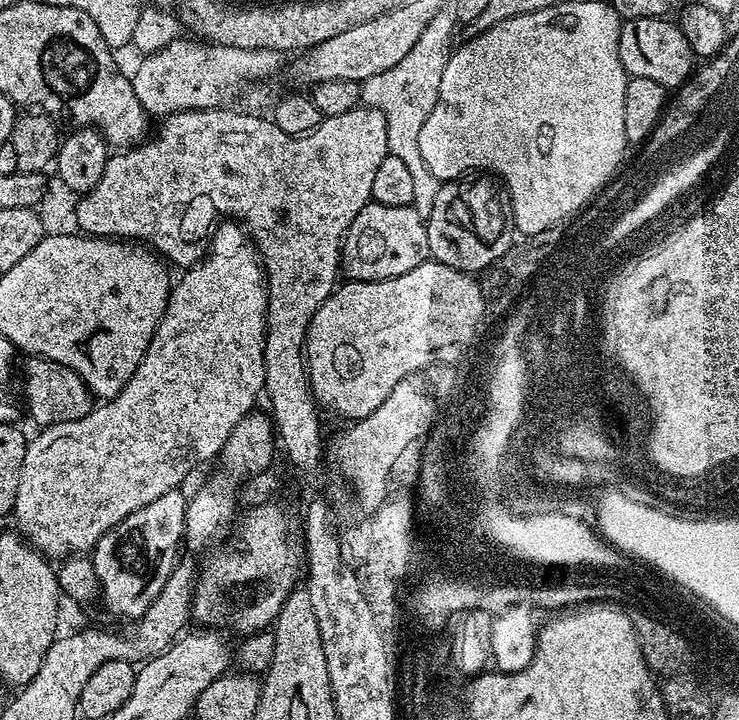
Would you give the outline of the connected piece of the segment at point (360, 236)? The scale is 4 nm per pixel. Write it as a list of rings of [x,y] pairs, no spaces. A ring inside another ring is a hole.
[[[370,202],[362,210],[358,210],[358,218],[350,222],[348,232],[340,249],[342,272],[348,280],[389,280],[402,274],[410,274],[414,266],[429,259],[428,239],[426,238],[426,220],[418,210],[411,206],[382,206]]]

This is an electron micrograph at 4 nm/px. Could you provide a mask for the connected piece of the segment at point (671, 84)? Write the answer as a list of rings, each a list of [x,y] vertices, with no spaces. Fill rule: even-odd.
[[[638,18],[624,20],[620,29],[618,54],[629,77],[650,78],[664,88],[675,90],[691,77],[694,53],[679,23],[668,18]]]

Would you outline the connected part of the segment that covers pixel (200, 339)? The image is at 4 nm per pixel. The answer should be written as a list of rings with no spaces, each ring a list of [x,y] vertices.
[[[224,222],[216,233],[211,233],[206,244],[202,259],[197,260],[191,268],[183,273],[184,276],[175,281],[172,293],[168,296],[166,310],[154,330],[154,338],[130,382],[112,400],[97,403],[86,418],[78,418],[74,422],[50,424],[39,429],[35,437],[29,439],[26,458],[22,458],[22,474],[18,478],[18,494],[12,507],[11,515],[16,516],[15,527],[25,540],[36,545],[39,552],[49,558],[63,558],[73,554],[88,554],[95,548],[96,543],[109,532],[118,522],[122,522],[134,510],[142,510],[146,502],[154,502],[154,498],[162,498],[170,490],[180,488],[183,480],[195,470],[199,464],[207,460],[215,461],[220,451],[224,449],[226,438],[246,418],[248,413],[257,407],[256,399],[261,399],[264,390],[264,335],[268,325],[268,289],[264,269],[260,263],[260,253],[252,243],[243,223]]]

